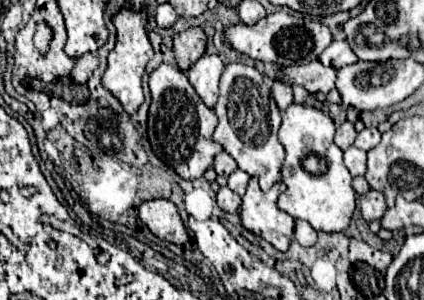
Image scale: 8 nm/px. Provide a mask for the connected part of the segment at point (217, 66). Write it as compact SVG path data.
M202 55L190 69L188 69L188 79L204 105L214 107L218 99L218 81L222 75L224 63L218 55Z

